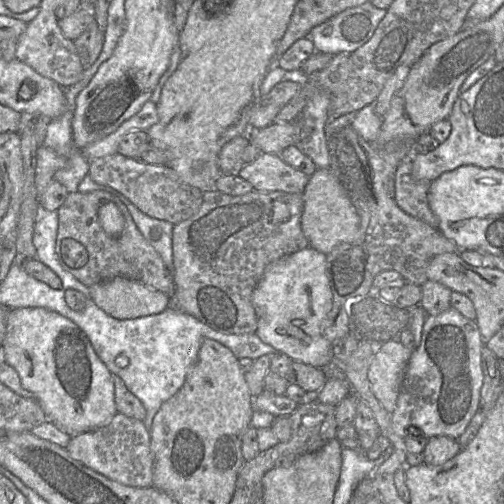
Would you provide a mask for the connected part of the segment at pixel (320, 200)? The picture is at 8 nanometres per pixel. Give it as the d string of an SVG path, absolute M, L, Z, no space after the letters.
M330 168L317 169L303 192L301 229L309 247L328 255L335 247L358 236L359 216Z

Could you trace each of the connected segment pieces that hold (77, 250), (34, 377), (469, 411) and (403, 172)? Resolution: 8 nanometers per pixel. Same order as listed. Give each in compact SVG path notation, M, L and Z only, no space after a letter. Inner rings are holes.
M104 190L88 193L68 193L58 211L58 231L55 251L61 267L71 273L87 287L112 280L116 277L139 281L144 285L173 295L175 284L172 272L166 267L157 251L143 237L126 206L113 194ZM107 203L116 204L122 213L125 225L118 237L105 233L99 223L100 207Z
M41 307L11 309L2 346L5 362L16 370L22 387L34 395L47 419L69 436L105 426L117 414L112 374L95 353L85 333L68 318Z
M449 307L437 315L427 315L421 343L413 350L407 364L397 405L391 414L394 432L404 438L408 434L424 434L425 437L449 436L458 439L477 411L484 380L482 368L482 339L476 320L470 320L458 310Z
M405 157L395 172L394 200L403 211L437 229L438 218L427 198L431 181L415 180L411 171L411 157Z

